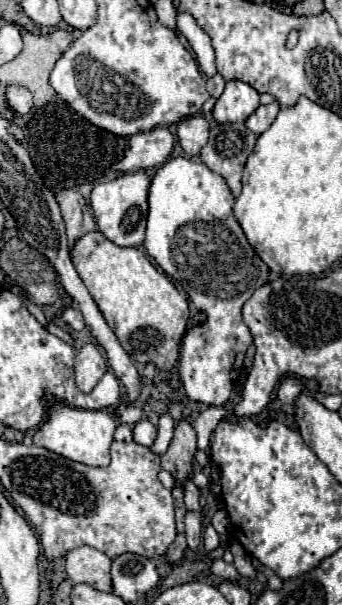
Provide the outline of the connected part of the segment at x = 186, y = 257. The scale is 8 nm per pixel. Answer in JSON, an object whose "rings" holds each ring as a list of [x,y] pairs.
{"rings":[[[171,158],[167,160],[157,174],[153,176],[149,188],[149,216],[147,216],[147,232],[145,232],[145,250],[147,254],[165,270],[167,276],[177,280],[197,310],[207,314],[205,326],[193,326],[185,334],[185,342],[179,348],[179,376],[185,388],[185,394],[201,404],[223,404],[229,400],[237,378],[243,372],[243,358],[253,336],[245,322],[241,320],[241,306],[251,298],[251,294],[263,286],[269,278],[267,264],[255,254],[249,246],[239,222],[233,216],[233,196],[227,188],[223,176],[211,172],[201,160],[191,158]]]}

